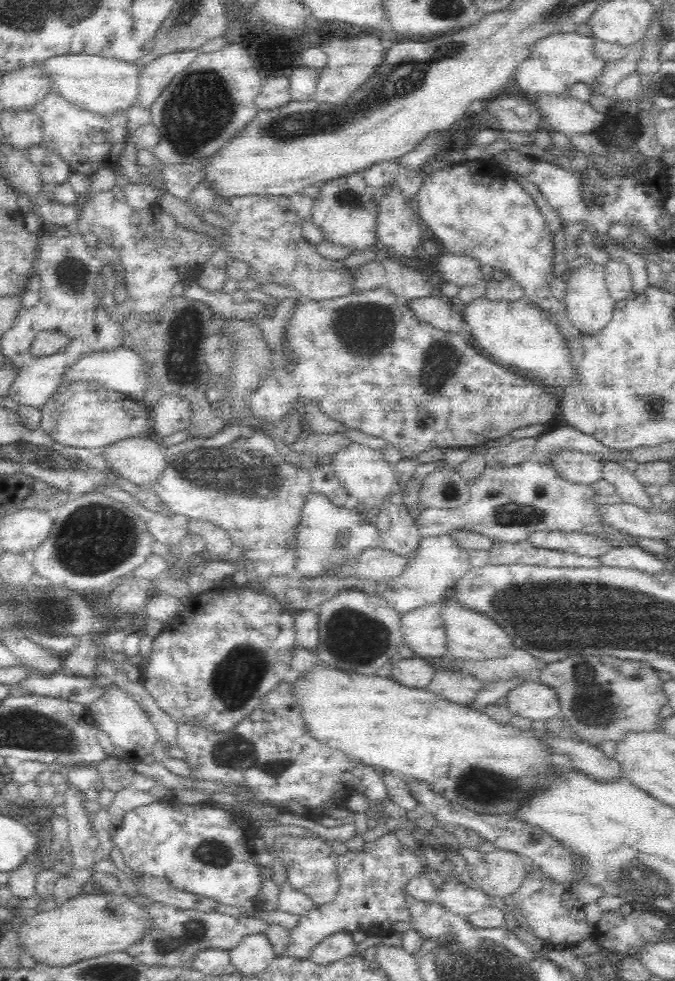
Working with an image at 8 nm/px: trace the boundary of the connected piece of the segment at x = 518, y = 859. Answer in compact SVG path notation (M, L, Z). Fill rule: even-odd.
M495 848L484 854L485 869L470 870L470 877L491 901L496 897L503 899L512 896L523 883L524 860L521 855Z

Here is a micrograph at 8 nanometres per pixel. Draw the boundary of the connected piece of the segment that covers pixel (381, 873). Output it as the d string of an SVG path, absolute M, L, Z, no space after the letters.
M386 833L373 842L365 844L363 852L348 851L336 859L338 892L328 904L315 905L291 929L290 941L282 955L294 959L308 959L314 947L328 936L346 932L353 934L378 926L384 922L407 922L408 907L404 892L414 874L423 872L426 859L418 851L408 851L402 847L394 833Z

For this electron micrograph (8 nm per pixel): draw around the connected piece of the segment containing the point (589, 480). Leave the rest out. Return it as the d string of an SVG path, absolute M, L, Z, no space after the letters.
M560 452L558 456L554 456L552 464L562 478L577 485L590 486L604 476L603 462L582 452Z

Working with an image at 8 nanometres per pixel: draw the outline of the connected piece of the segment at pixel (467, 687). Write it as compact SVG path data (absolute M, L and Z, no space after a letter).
M437 669L429 686L424 689L448 702L467 705L480 693L484 684L472 676Z

